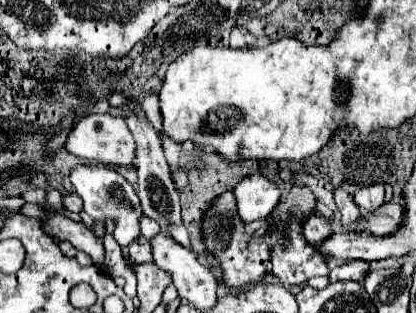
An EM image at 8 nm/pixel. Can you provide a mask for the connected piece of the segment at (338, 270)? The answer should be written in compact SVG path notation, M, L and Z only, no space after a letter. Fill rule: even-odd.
M343 262L335 266L329 272L329 282L339 282L339 280L363 280L363 272L369 270L367 262Z

